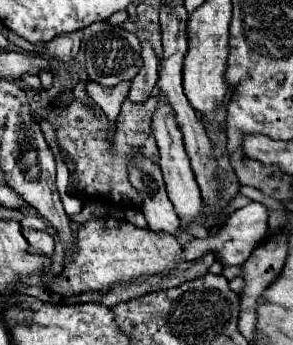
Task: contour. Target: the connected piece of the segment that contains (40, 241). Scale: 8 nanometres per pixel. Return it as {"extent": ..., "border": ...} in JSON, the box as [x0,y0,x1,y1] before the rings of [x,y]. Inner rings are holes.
{"extent":[23,228,55,256],"border":[[[23,228],[23,236],[27,238],[29,242],[29,250],[35,254],[47,254],[51,256],[53,254],[53,248],[55,248],[55,240],[51,234],[43,232],[43,230],[31,230],[31,228]]]}

